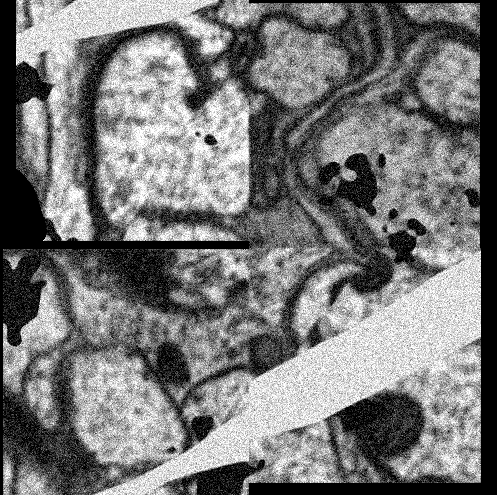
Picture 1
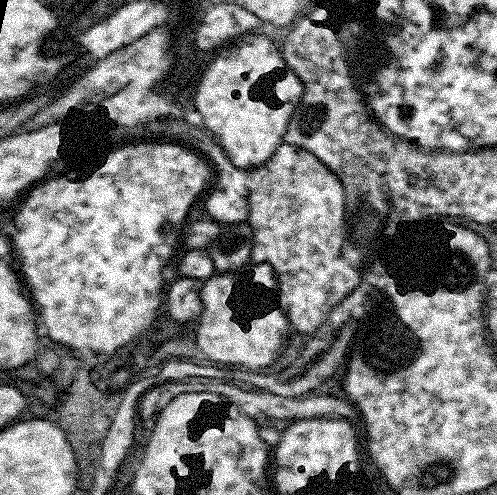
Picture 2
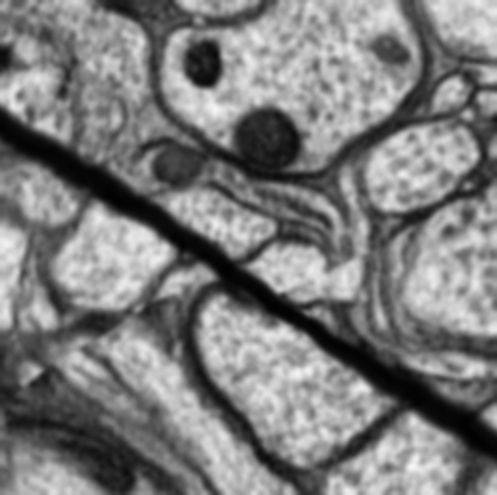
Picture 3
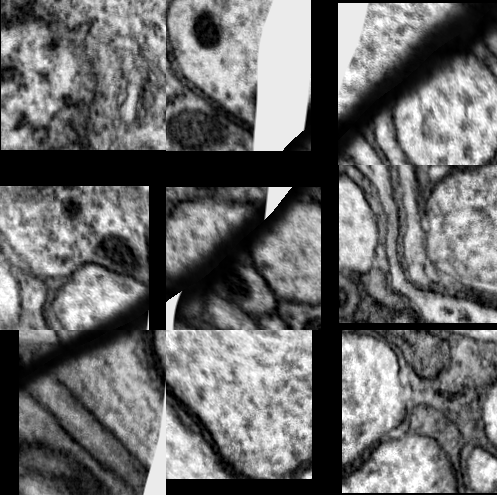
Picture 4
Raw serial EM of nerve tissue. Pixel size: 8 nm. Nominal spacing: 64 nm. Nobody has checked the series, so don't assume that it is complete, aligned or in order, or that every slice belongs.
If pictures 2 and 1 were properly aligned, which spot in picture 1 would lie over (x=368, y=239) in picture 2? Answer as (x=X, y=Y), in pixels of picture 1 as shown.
(x=280, y=357)

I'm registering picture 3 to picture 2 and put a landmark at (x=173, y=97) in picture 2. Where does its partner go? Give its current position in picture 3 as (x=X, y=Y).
(x=157, y=314)

